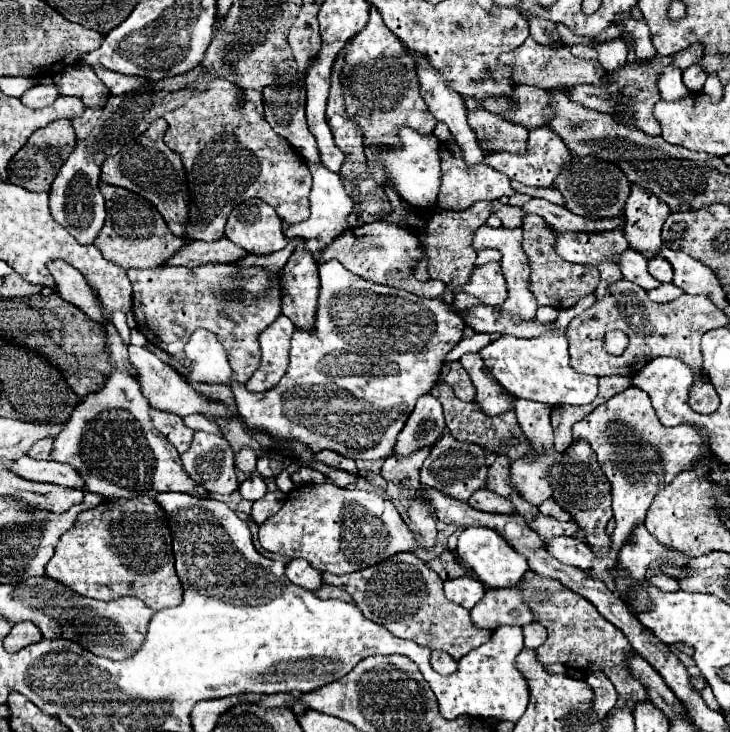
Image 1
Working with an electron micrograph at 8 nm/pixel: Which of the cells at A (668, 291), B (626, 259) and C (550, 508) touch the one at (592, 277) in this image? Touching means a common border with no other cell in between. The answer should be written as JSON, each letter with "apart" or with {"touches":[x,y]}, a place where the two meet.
{"A":"apart","B":"apart","C":"apart"}

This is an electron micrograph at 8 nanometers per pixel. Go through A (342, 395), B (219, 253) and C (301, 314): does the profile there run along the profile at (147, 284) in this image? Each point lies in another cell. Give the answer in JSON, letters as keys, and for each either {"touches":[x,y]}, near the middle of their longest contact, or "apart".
{"A":{"touches":[238,383]},"B":{"touches":[198,266]},"C":{"touches":[280,296]}}

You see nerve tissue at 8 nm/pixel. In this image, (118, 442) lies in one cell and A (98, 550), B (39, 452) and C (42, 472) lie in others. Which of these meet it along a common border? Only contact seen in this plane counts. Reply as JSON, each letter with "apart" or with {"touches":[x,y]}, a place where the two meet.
{"A":{"touches":[129,498]},"B":{"touches":[52,449]},"C":{"touches":[73,468]}}

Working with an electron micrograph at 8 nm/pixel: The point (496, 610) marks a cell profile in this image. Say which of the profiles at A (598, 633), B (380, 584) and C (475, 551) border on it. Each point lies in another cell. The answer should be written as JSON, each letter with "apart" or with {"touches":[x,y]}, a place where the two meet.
{"A":{"touches":[525,603]},"B":{"touches":[476,626]},"C":{"touches":[503,587]}}

